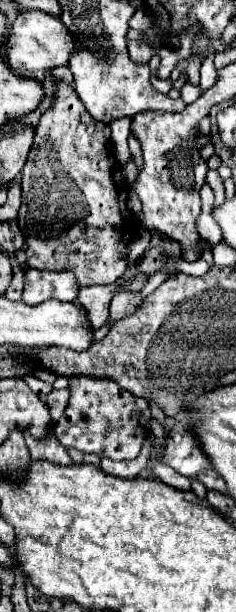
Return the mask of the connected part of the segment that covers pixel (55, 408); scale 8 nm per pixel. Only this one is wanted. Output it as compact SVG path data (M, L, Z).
M59 389L59 391L51 391L47 397L45 397L45 403L49 405L49 411L51 411L51 421L59 421L59 417L63 415L65 407L67 407L67 401L69 401L69 389Z

